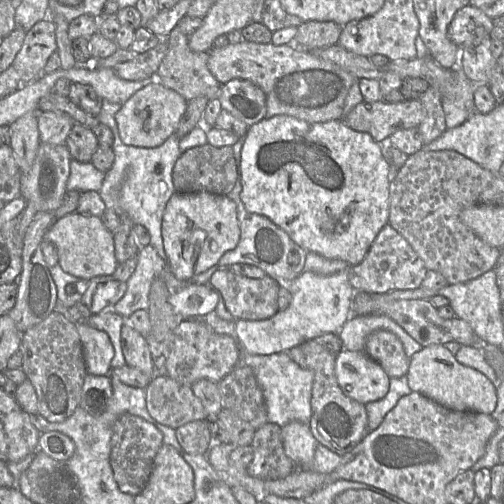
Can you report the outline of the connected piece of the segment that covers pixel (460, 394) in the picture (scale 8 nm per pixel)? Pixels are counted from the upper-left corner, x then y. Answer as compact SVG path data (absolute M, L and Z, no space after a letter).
M430 345L415 353L410 358L407 378L413 392L451 410L490 415L497 406L496 386L480 371L459 363L444 345Z

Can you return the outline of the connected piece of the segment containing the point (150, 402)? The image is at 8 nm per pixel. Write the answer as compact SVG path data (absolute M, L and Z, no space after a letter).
M168 376L153 377L146 387L146 407L152 418L174 430L192 421L207 420L192 386Z

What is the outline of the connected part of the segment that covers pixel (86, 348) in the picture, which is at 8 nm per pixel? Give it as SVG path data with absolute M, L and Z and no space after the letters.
M85 322L75 323L82 343L87 372L93 375L109 375L114 347L109 335Z

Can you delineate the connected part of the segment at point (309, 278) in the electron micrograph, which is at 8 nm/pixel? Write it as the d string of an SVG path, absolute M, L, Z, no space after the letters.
M348 269L332 275L302 272L288 284L292 294L289 307L266 320L236 320L235 330L241 347L249 354L270 355L291 348L323 334L339 333L351 317L351 303L356 290L349 281Z

